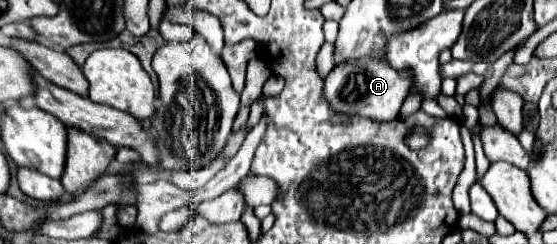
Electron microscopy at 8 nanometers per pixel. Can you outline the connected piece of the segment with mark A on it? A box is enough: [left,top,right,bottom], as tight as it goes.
[323,59,411,121]

